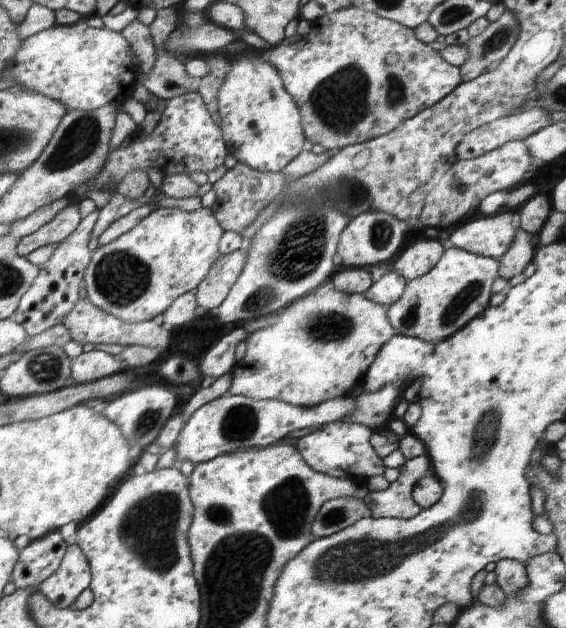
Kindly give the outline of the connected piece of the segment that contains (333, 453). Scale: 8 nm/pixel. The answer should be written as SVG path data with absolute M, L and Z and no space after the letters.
M324 425L296 441L294 446L306 461L318 473L324 473L338 479L367 480L372 476L384 475L385 463L370 445L372 431L361 426Z

